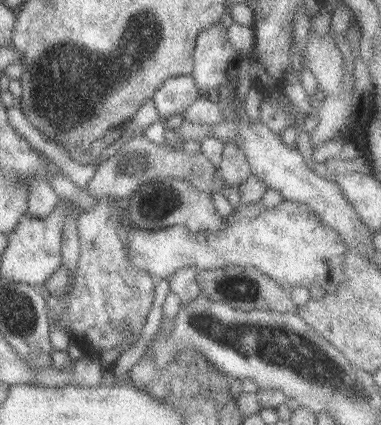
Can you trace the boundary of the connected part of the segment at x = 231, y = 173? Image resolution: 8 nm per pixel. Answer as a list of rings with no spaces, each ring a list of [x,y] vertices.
[[[233,142],[222,145],[218,164],[218,177],[224,181],[228,189],[237,187],[251,176],[251,169],[244,158],[244,153]]]

